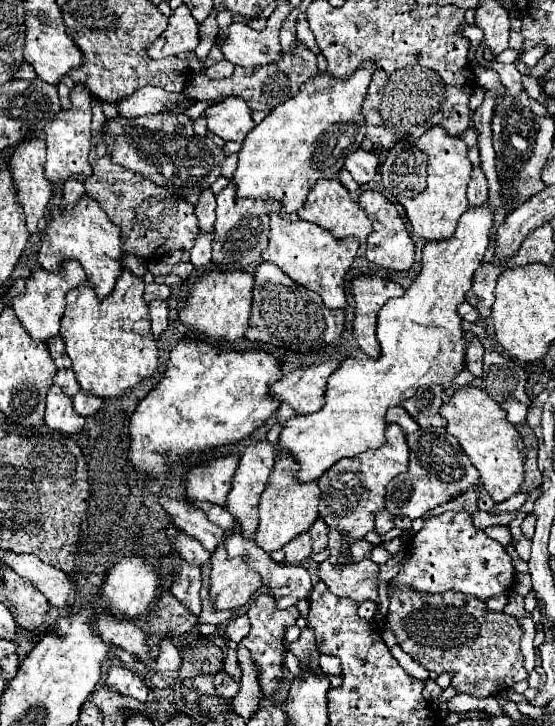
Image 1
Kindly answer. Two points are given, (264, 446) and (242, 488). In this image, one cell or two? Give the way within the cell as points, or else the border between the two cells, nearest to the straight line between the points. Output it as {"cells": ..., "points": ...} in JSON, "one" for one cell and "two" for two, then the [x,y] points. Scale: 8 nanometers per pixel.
{"cells":"one","points":[[247,469]]}

